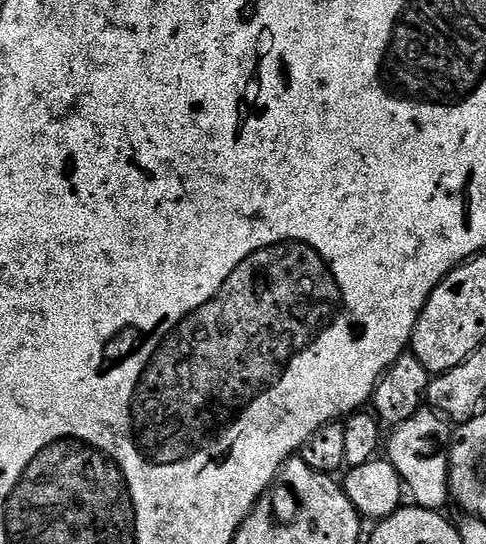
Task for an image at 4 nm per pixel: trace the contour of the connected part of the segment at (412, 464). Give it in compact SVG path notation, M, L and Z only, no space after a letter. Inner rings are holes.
M421 410L413 418L396 425L395 432L385 444L385 456L399 471L399 478L403 481L406 491L416 505L421 508L443 510L451 494L451 441L452 429L444 417L431 410Z

